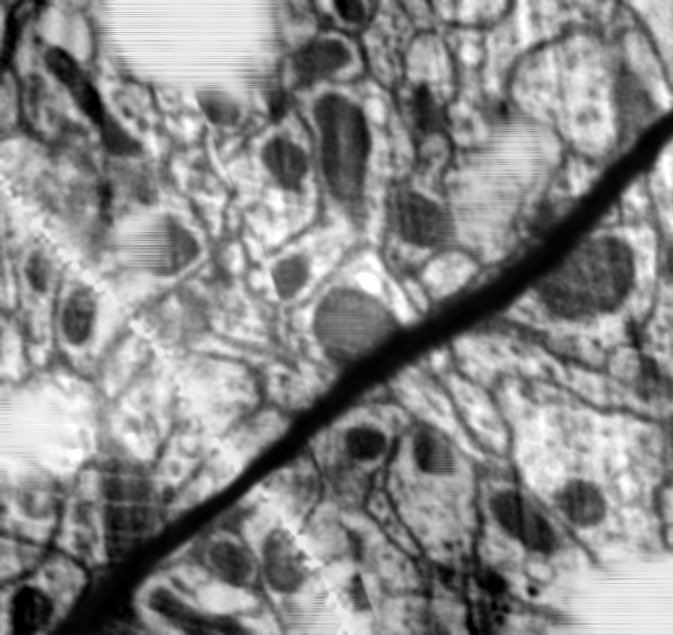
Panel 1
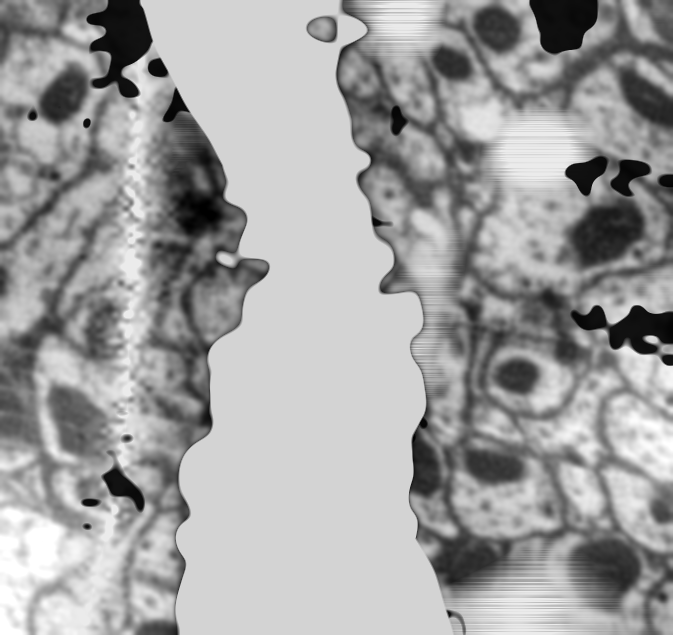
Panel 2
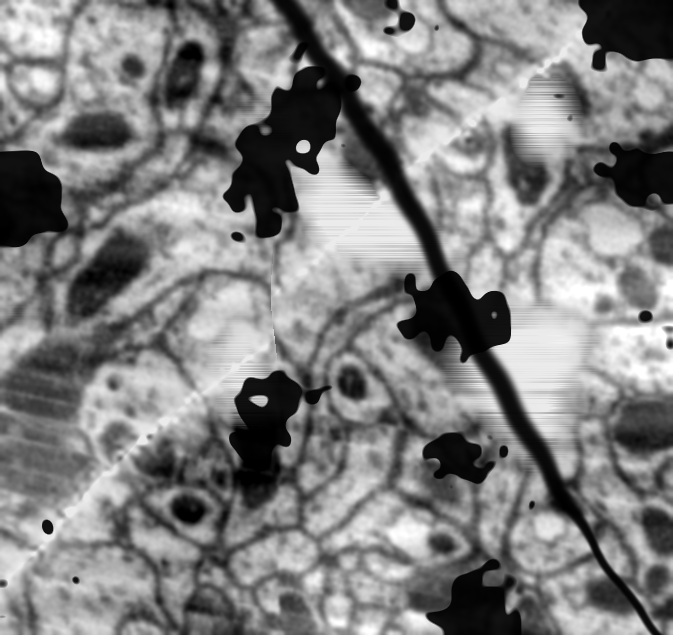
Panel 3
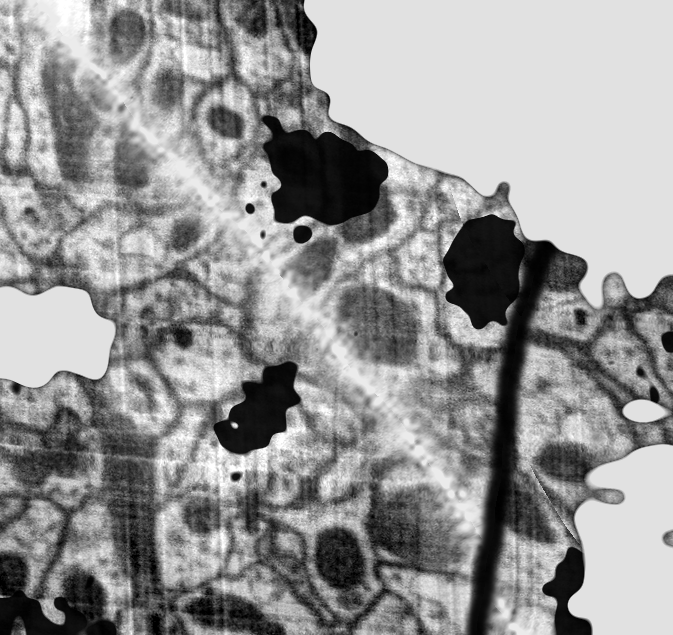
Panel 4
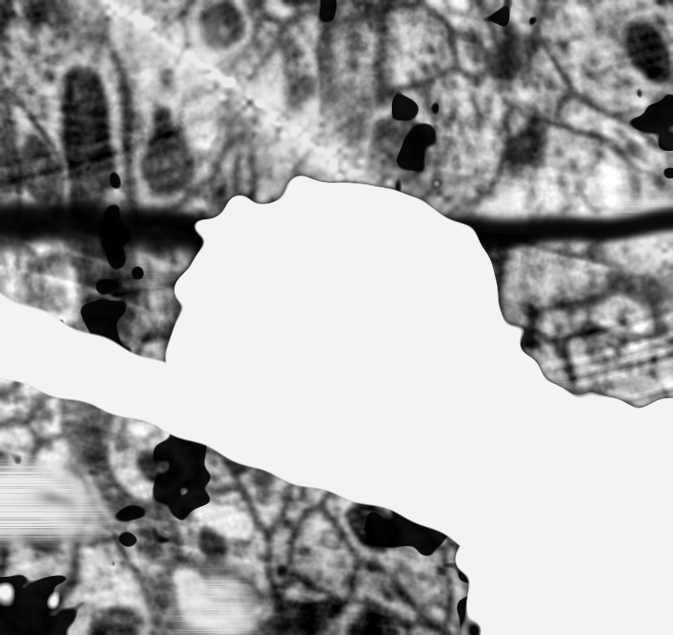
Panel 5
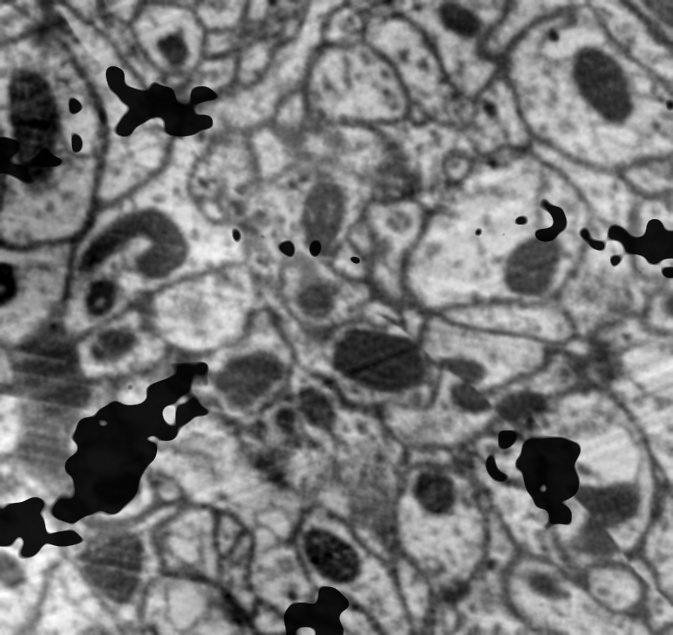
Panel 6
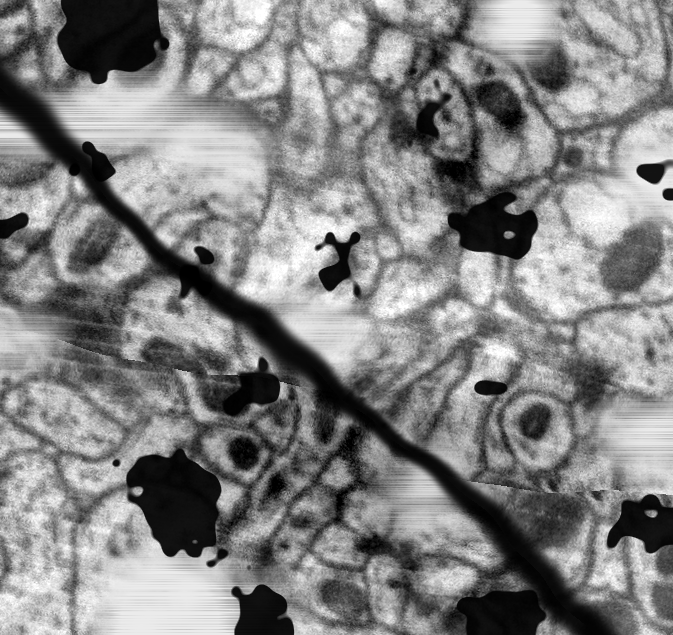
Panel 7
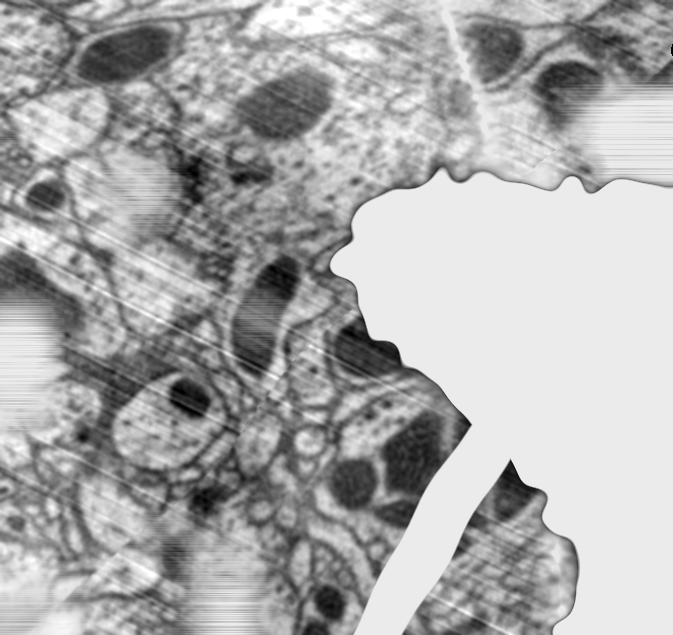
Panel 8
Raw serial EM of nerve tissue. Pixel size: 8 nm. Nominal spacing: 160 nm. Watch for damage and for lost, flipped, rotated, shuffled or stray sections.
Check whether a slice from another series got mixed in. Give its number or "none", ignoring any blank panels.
8

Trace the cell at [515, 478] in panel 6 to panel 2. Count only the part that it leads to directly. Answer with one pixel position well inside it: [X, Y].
[575, 435]

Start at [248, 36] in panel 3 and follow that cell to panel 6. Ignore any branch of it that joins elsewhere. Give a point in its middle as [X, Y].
[170, 35]

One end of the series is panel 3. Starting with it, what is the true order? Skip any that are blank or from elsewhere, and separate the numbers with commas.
3, 7, 2, 6, 5, 1, 4

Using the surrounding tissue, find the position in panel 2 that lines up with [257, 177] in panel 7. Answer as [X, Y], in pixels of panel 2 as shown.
[204, 169]

